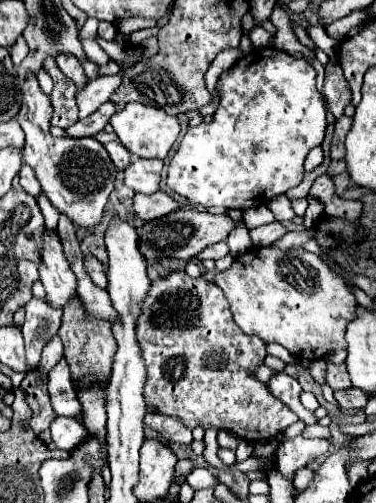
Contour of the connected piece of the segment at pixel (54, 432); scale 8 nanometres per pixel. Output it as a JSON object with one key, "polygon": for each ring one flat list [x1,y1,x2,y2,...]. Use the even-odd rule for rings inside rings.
{"polygon":[[57,417,51,423,51,437,53,443,63,449,63,451,75,451,75,447,79,447,79,443,83,443,89,435,87,429,81,421,77,421,75,417]]}

